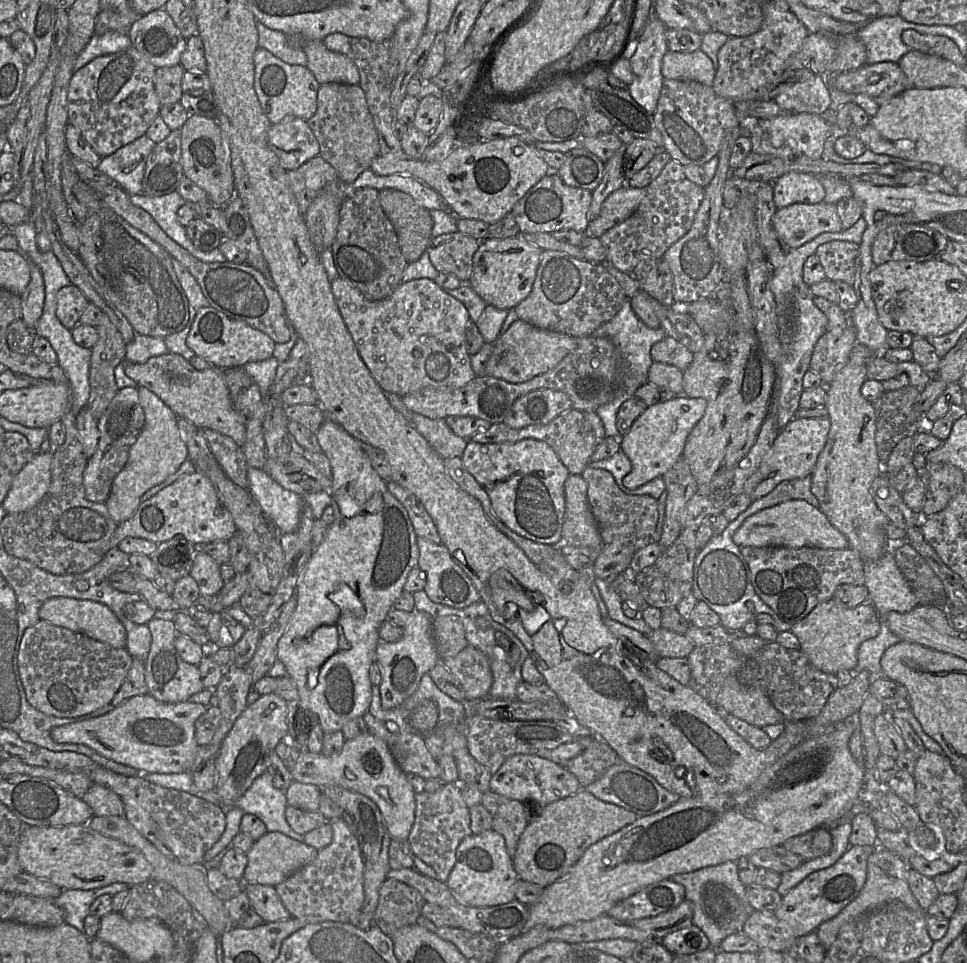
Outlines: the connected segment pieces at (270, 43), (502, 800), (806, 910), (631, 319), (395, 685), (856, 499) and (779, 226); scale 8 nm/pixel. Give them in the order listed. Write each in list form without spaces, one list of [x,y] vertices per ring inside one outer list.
[[[257,21],[258,46],[267,49],[274,56],[291,65],[307,66],[304,50],[292,44],[289,37],[281,31],[273,30]]]
[[[492,791],[483,793],[481,805],[491,814],[493,830],[500,833],[511,859],[515,855],[519,838],[529,820],[525,817],[524,803],[509,799]]]
[[[850,846],[832,866],[815,871],[782,897],[775,917],[786,922],[800,938],[814,932],[823,922],[835,917],[859,894],[866,882],[867,862],[874,846]]]
[[[627,298],[619,312],[611,320],[600,325],[592,332],[591,336],[607,337],[611,339],[621,358],[625,362],[626,382],[618,390],[612,400],[599,406],[595,411],[603,423],[606,437],[617,438],[620,443],[621,435],[616,427],[616,415],[619,407],[625,400],[634,397],[635,390],[647,382],[648,370],[653,364],[650,355],[651,347],[653,344],[664,339],[666,337],[666,332],[662,327],[657,329],[647,327],[634,313],[630,300]]]
[[[414,610],[402,628],[402,637],[395,642],[379,642],[375,651],[375,662],[380,666],[381,707],[394,709],[408,699],[417,689],[421,677],[440,662],[431,634],[432,618],[425,612]]]
[[[856,343],[847,363],[837,372],[830,384],[824,385],[827,394],[824,407],[828,411],[831,426],[826,444],[819,454],[811,474],[811,492],[819,502],[819,510],[847,538],[849,547],[859,555],[864,564],[879,560],[890,550],[892,545],[884,531],[884,527],[890,522],[877,507],[871,493],[874,480],[883,472],[882,462],[879,459],[875,443],[875,411],[872,403],[868,402],[861,393],[861,387],[868,379],[866,364],[873,355],[865,346]]]
[[[794,203],[776,210],[771,224],[790,249],[795,249],[825,232],[843,230],[835,204]]]

